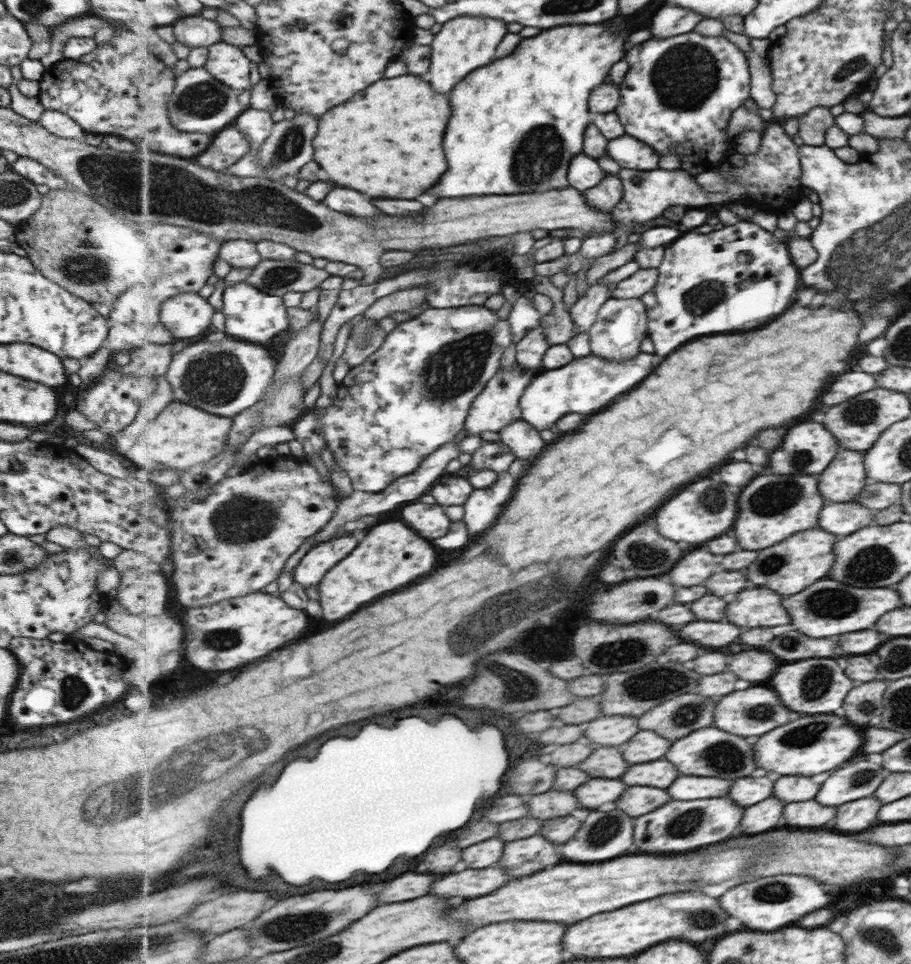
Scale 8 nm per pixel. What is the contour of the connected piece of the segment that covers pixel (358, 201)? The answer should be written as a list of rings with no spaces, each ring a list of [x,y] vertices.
[[[333,188],[331,194],[324,200],[327,206],[333,206],[333,210],[341,210],[345,214],[351,216],[363,216],[363,218],[375,218],[377,214],[381,214],[371,200],[365,200],[365,196],[361,192],[349,190],[349,188]]]

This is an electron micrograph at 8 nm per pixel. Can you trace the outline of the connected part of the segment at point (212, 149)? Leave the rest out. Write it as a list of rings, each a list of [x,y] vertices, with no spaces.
[[[237,126],[226,127],[215,135],[212,145],[195,158],[201,166],[215,170],[215,172],[228,172],[228,168],[239,162],[250,151],[250,142],[247,135]]]

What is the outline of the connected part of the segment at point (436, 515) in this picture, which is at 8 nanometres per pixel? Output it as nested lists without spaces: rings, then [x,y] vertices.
[[[411,504],[403,508],[403,520],[425,538],[441,538],[451,528],[449,516],[437,504]]]

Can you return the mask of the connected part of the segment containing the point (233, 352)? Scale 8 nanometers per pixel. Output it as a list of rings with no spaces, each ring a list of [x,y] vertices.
[[[225,336],[221,341],[200,340],[189,342],[182,351],[173,355],[167,381],[173,385],[176,401],[187,402],[190,406],[200,407],[201,410],[222,417],[236,417],[245,410],[256,406],[264,398],[266,390],[276,374],[275,359],[269,355],[269,350],[263,345],[237,340]]]

